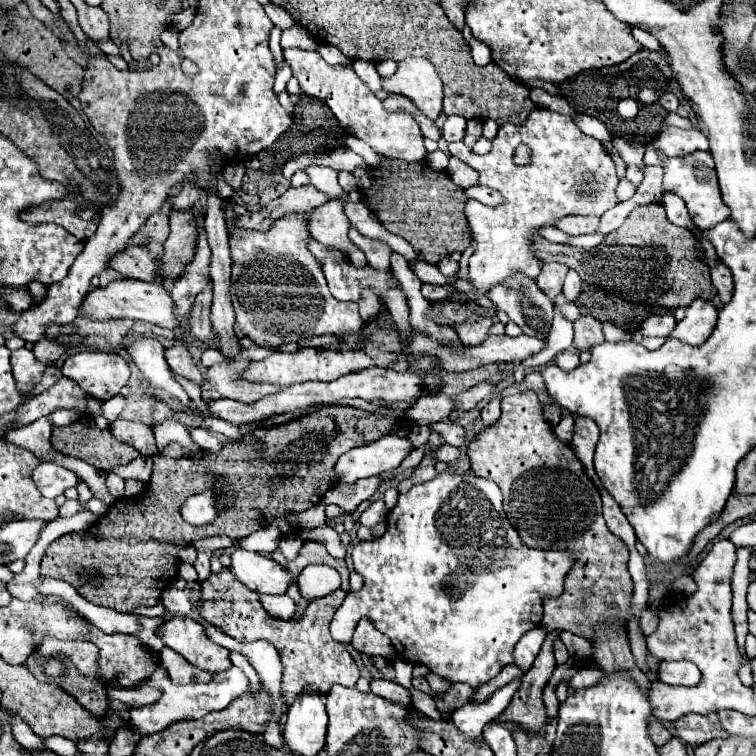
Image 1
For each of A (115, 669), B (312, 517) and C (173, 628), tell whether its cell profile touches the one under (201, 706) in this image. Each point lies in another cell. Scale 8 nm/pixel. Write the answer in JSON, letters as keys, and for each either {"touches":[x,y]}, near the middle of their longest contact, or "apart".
{"A":{"touches":[151,674]},"B":"apart","C":{"touches":[222,671]}}

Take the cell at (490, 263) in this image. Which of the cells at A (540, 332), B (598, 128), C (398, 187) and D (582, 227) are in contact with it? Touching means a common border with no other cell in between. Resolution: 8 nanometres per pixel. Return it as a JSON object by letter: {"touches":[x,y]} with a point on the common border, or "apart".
{"A":{"touches":[509,278]},"B":{"touches":[584,132]},"C":{"touches":[468,222]},"D":{"touches":[576,214]}}

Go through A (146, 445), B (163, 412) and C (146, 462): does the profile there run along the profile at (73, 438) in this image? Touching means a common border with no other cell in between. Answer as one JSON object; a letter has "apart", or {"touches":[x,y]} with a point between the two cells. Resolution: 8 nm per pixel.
{"A":{"touches":[122,441]},"B":"apart","C":{"touches":[124,465]}}

